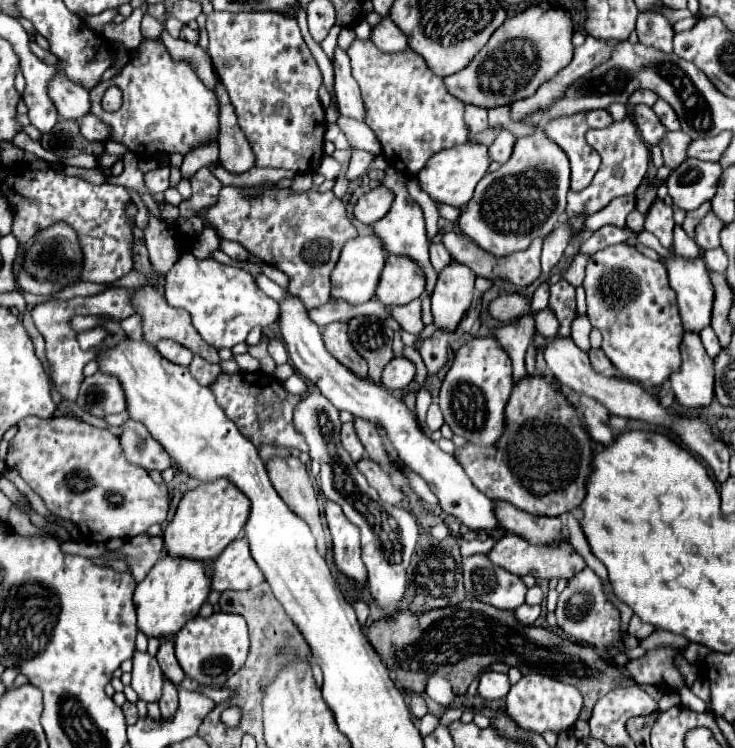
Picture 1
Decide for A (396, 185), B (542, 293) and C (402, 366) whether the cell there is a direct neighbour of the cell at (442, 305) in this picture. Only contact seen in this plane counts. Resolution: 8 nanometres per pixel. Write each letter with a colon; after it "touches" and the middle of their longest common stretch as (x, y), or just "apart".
A: touches (434, 285)
B: apart
C: apart

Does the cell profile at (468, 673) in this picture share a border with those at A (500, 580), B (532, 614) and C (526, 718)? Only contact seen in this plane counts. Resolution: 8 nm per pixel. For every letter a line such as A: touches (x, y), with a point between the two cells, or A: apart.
A: touches (491, 604)
B: touches (521, 620)
C: touches (563, 683)

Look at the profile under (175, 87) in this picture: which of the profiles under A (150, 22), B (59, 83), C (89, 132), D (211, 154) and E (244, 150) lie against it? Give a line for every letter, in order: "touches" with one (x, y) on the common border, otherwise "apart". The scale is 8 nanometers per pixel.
A: touches (151, 37)
B: touches (89, 102)
C: touches (103, 123)
D: touches (197, 144)
E: touches (218, 114)

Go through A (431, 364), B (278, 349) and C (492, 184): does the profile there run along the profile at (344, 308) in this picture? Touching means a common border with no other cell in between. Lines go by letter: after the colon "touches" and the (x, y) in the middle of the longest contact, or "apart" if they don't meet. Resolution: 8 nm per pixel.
A: apart
B: apart
C: apart

